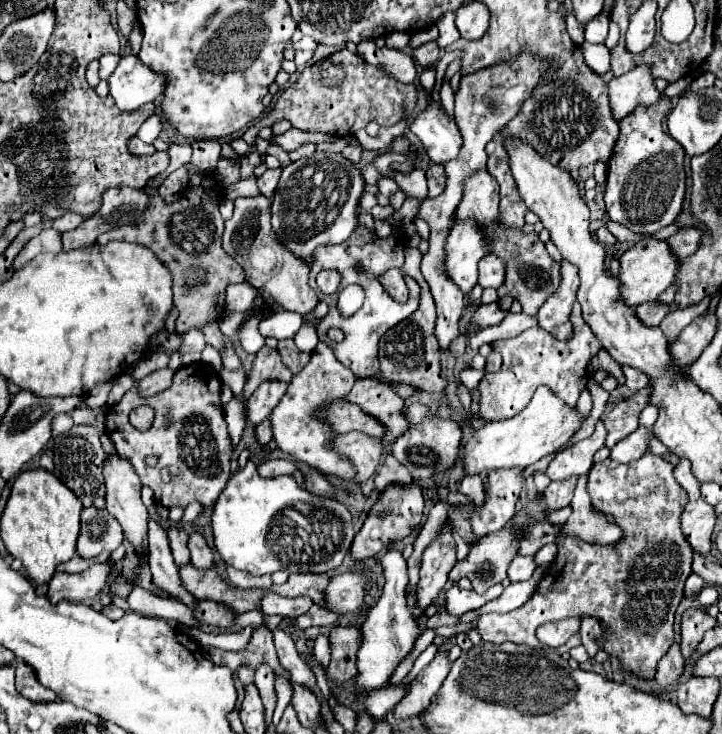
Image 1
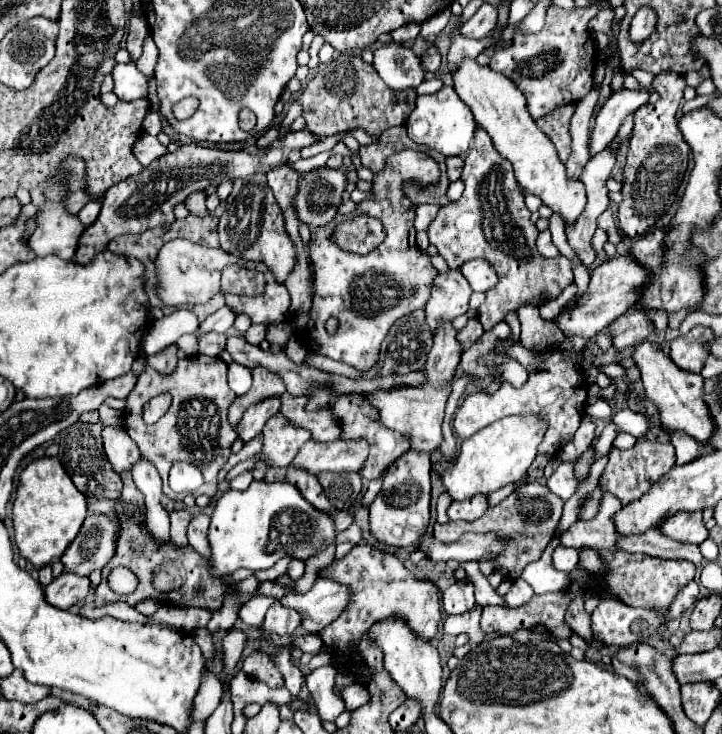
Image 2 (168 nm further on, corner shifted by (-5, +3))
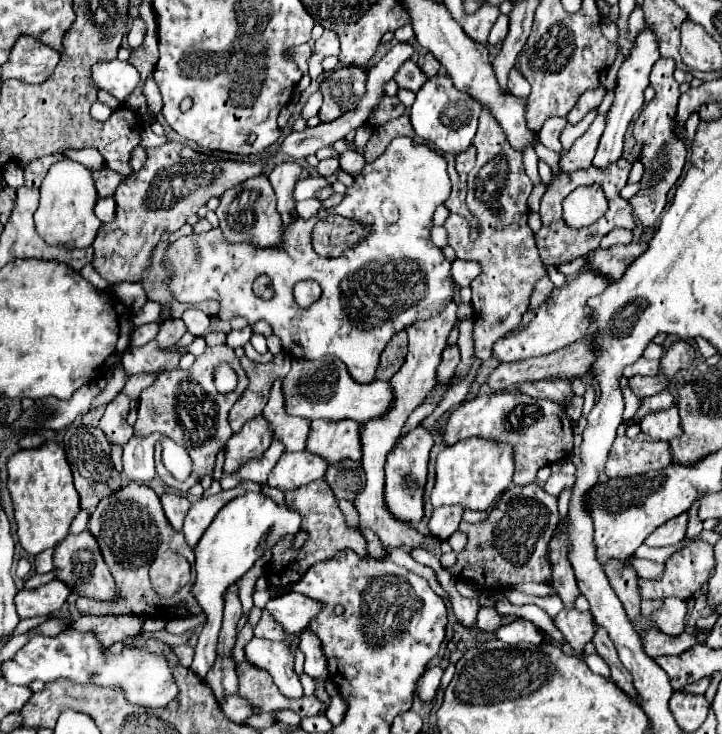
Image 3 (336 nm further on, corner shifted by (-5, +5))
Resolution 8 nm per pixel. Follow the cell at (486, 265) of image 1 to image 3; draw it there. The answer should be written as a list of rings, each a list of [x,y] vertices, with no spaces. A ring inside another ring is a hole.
[[[454,260],[452,262],[452,278],[460,286],[470,286],[470,282],[482,272],[478,262],[468,262],[468,260]]]

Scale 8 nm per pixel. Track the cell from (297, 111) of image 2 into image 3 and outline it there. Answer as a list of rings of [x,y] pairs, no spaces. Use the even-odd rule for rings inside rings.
[[[320,91],[313,93],[302,109],[302,117],[304,119],[309,119],[317,115],[321,105],[323,103],[323,96]]]

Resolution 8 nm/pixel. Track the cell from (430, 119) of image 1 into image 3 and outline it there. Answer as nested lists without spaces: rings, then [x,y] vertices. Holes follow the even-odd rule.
[[[436,74],[428,78],[426,84],[416,92],[416,100],[410,108],[410,120],[420,138],[434,142],[436,148],[440,148],[442,152],[460,154],[472,144],[478,128],[480,110],[482,104],[478,104],[478,100],[466,96],[466,92],[458,92],[448,76]]]

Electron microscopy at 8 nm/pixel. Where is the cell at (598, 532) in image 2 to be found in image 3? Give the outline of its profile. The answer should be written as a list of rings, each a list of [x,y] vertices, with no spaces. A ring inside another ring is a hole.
[[[634,560],[632,566],[642,578],[660,578],[664,572],[664,564],[656,564],[650,560]]]

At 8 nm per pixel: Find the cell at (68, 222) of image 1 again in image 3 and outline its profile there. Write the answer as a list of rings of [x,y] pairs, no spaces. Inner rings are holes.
[[[112,196],[98,200],[98,204],[96,204],[96,216],[104,224],[108,224],[108,222],[114,220],[114,216],[116,216],[116,204],[114,204],[114,198]]]

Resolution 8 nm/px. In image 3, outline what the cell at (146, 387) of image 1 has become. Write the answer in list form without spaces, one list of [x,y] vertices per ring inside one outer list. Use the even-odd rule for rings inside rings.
[[[168,318],[168,320],[162,324],[162,328],[160,328],[158,336],[156,336],[158,346],[160,346],[160,348],[176,346],[186,332],[188,332],[188,330],[186,330],[186,326],[184,326],[184,322],[182,322],[180,318]]]

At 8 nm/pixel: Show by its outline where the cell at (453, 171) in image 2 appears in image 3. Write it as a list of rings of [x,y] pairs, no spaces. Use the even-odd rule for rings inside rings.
[[[470,146],[466,152],[456,156],[456,170],[460,174],[468,174],[474,168],[474,160],[476,160],[476,152],[474,152],[474,146]]]

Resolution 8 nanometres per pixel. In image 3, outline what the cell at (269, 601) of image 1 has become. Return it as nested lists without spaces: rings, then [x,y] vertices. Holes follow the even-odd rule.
[[[264,612],[262,618],[260,618],[260,622],[254,628],[254,636],[266,638],[266,640],[284,640],[286,632],[282,630],[280,624],[274,622],[274,618],[268,612]]]

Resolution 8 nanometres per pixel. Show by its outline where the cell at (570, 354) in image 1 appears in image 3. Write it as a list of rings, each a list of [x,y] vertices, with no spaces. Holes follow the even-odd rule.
[[[520,390],[498,392],[490,396],[476,396],[468,402],[462,402],[456,410],[452,410],[446,430],[442,434],[444,444],[456,444],[464,438],[486,438],[498,440],[514,446],[514,484],[526,486],[536,480],[536,470],[542,466],[550,466],[552,462],[564,460],[572,452],[572,420],[566,416],[562,404],[530,398]]]

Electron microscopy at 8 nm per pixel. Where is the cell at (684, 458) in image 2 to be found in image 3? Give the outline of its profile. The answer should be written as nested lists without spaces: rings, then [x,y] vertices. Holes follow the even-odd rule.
[[[672,404],[670,408],[648,412],[642,418],[640,428],[652,440],[668,442],[668,440],[680,436],[682,434],[682,426],[680,426],[680,416],[678,416],[678,406]]]

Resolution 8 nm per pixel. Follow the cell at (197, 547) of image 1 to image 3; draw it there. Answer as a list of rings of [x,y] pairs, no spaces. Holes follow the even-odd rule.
[[[244,480],[242,484],[238,484],[236,488],[232,490],[222,490],[218,492],[216,496],[210,496],[210,498],[200,498],[198,502],[194,502],[184,518],[184,536],[186,536],[186,542],[194,548],[198,544],[198,540],[202,538],[204,530],[210,526],[210,522],[214,520],[214,516],[236,496],[242,496],[246,492],[262,492],[262,486],[258,482],[252,482],[252,480]]]

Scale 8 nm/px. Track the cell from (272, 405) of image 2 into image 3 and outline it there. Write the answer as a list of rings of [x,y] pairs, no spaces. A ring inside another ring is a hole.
[[[256,416],[254,420],[246,422],[238,434],[234,434],[224,448],[226,462],[224,462],[224,474],[236,472],[242,464],[262,456],[266,448],[270,446],[270,426],[262,416]]]

